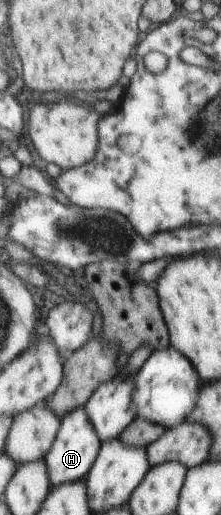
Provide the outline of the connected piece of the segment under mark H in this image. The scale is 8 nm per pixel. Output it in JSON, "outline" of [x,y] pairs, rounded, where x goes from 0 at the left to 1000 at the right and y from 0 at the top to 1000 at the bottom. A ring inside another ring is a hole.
{"outline":[[[389,786],[317,798],[285,810],[258,852],[244,856],[231,876],[204,887],[235,946],[394,930],[452,883],[457,866],[457,850],[430,827],[412,821]]]}

